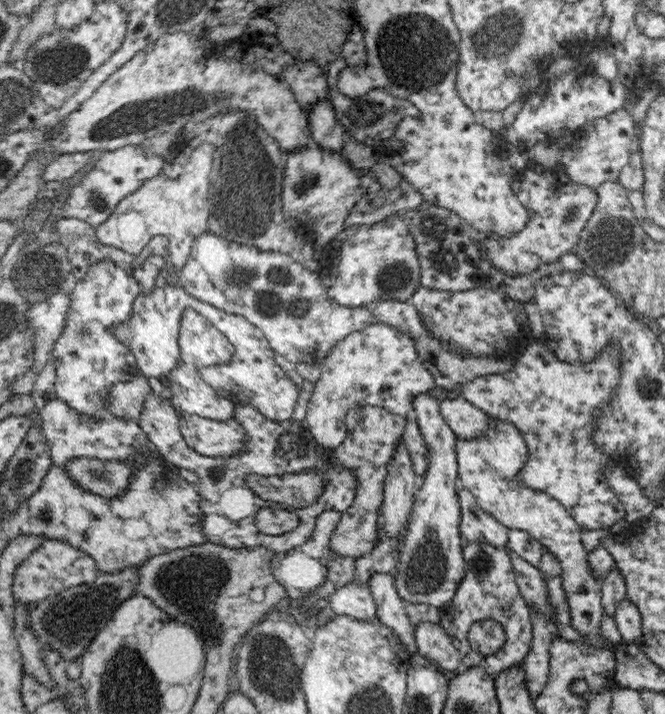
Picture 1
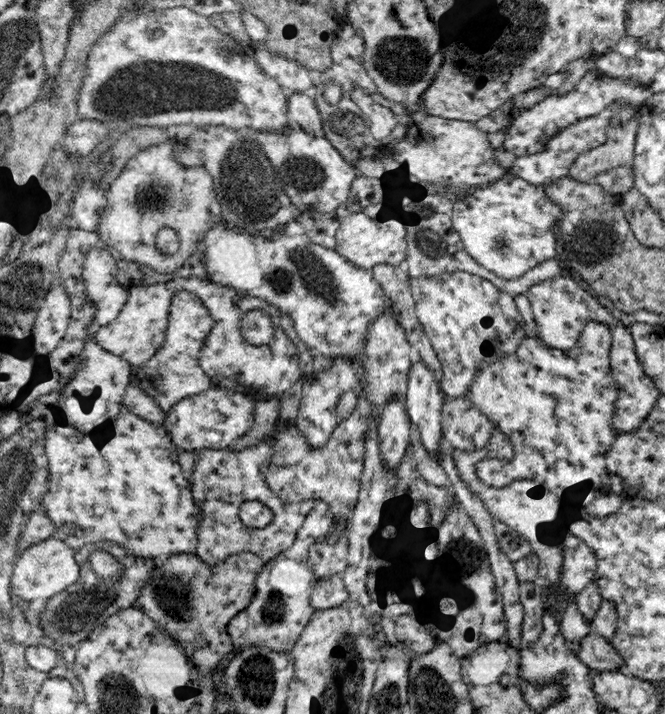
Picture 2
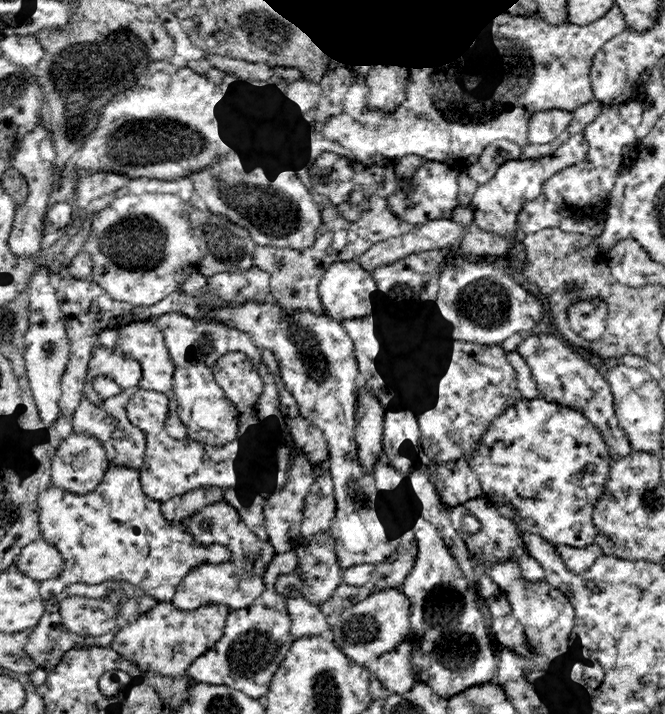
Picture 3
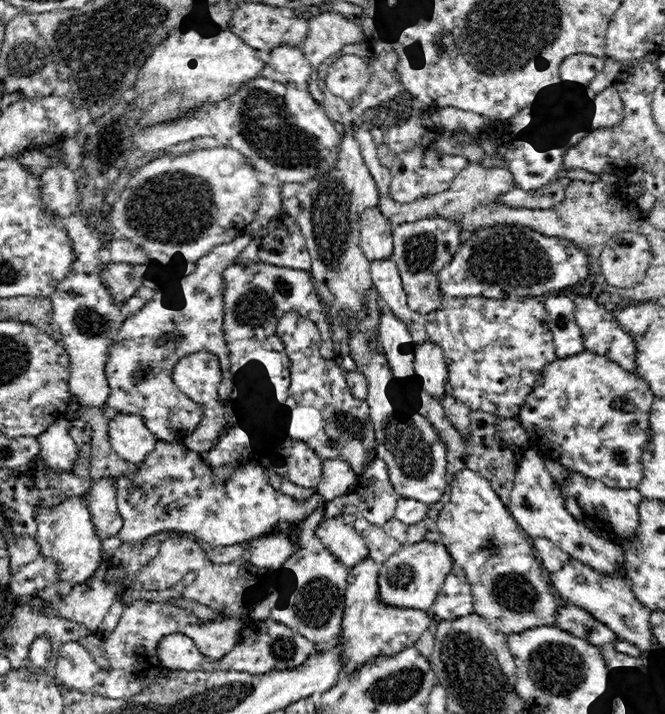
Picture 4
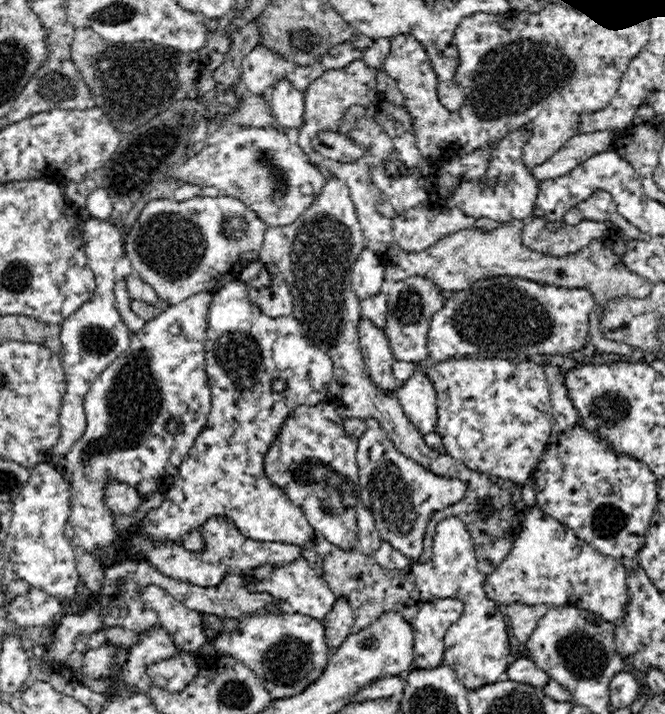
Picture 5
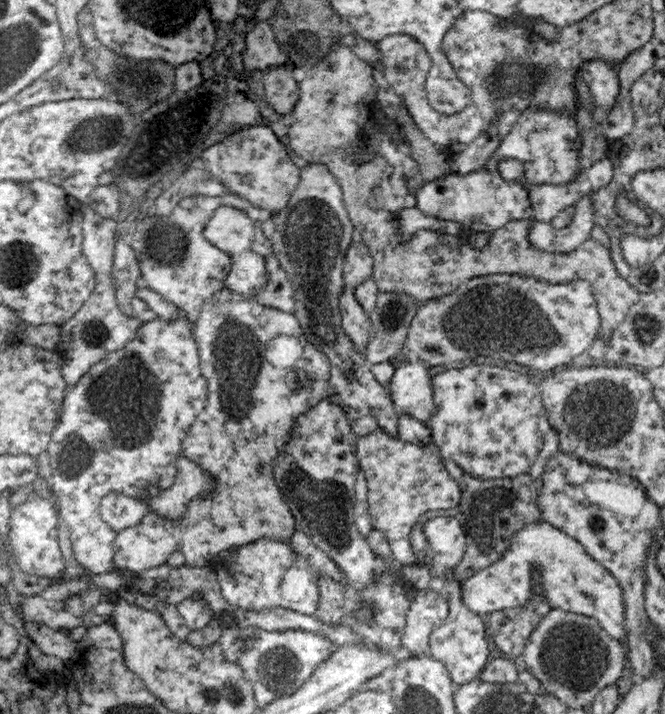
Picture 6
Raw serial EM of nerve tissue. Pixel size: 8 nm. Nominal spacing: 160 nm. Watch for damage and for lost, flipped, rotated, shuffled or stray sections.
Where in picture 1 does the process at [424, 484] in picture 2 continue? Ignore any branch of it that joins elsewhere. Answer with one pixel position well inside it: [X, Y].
[477, 525]

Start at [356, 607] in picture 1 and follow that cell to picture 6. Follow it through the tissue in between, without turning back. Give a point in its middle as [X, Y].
[267, 575]

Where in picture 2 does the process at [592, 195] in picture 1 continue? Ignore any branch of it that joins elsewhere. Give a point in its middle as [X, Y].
[505, 226]

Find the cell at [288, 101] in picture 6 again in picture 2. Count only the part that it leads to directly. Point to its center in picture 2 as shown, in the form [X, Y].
[303, 113]

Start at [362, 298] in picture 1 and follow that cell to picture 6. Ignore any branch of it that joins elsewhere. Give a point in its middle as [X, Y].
[357, 266]

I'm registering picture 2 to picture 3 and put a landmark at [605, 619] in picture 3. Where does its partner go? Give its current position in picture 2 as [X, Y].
[619, 572]

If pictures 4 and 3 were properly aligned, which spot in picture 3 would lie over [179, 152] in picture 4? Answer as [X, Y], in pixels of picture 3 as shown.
[150, 194]

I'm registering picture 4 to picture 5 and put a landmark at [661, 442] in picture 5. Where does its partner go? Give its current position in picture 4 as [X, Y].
[663, 377]

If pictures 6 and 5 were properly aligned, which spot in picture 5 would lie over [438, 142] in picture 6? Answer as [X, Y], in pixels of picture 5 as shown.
[440, 140]

